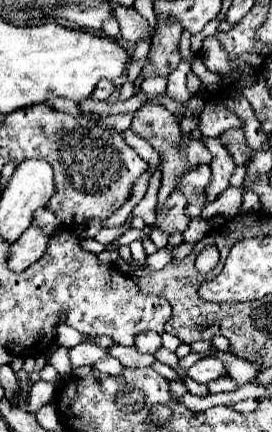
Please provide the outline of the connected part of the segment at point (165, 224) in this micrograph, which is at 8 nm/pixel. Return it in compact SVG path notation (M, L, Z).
M175 189L175 191L169 195L167 203L163 205L163 209L161 209L159 217L157 217L157 225L159 225L167 235L171 235L171 233L175 233L175 231L185 231L185 229L187 229L189 219L187 219L187 215L185 215L185 205L187 205L185 195L183 195L179 189Z

